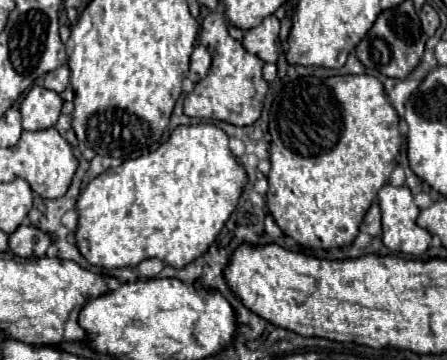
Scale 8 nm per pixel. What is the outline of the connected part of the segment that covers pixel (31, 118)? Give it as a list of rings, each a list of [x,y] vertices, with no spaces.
[[[33,86],[19,110],[23,116],[23,130],[45,130],[53,128],[61,114],[63,100],[57,92],[45,90],[41,86]]]

